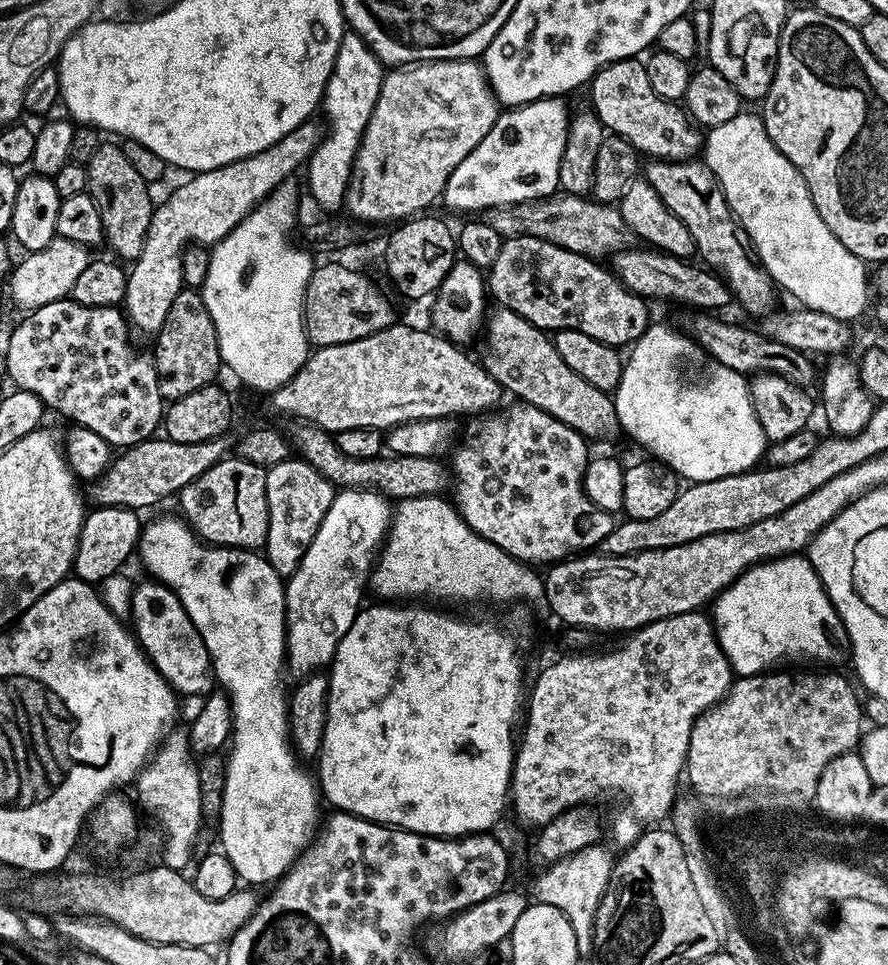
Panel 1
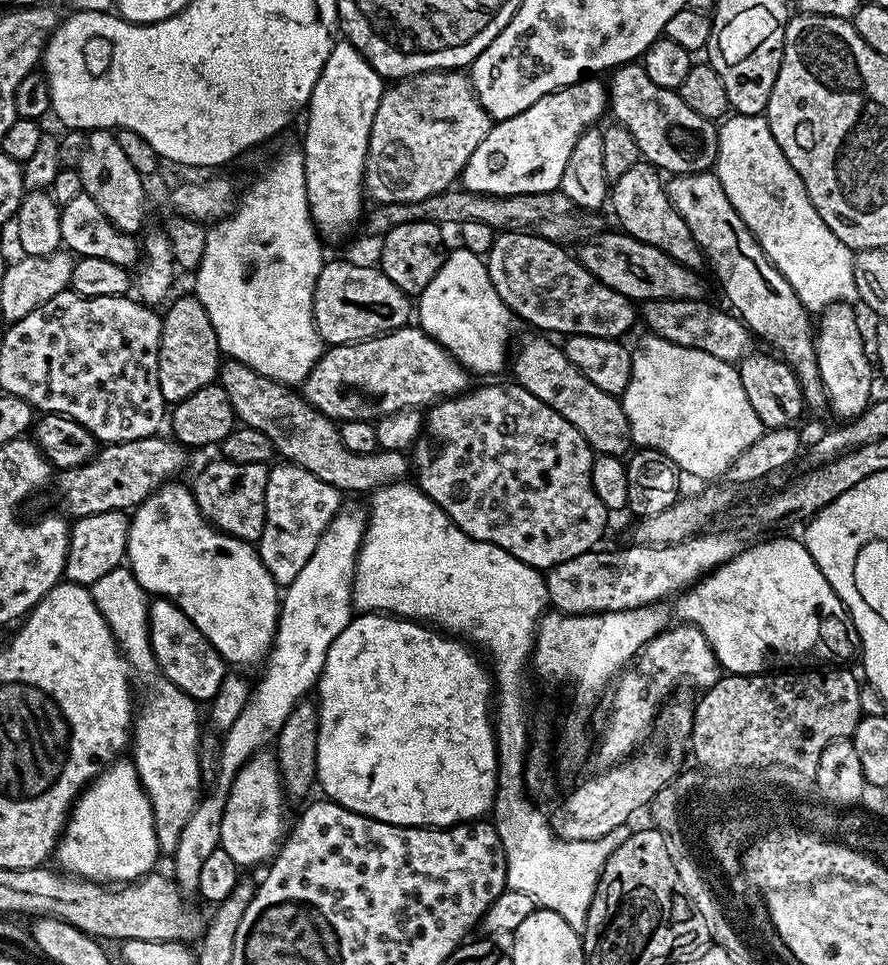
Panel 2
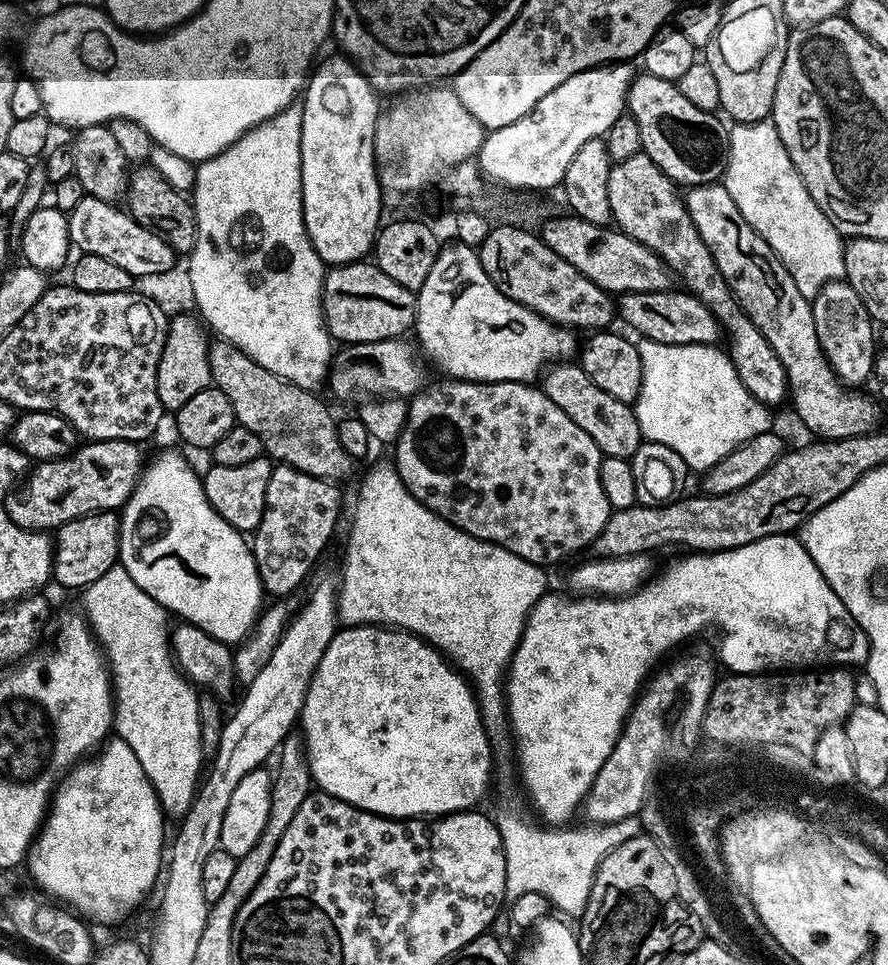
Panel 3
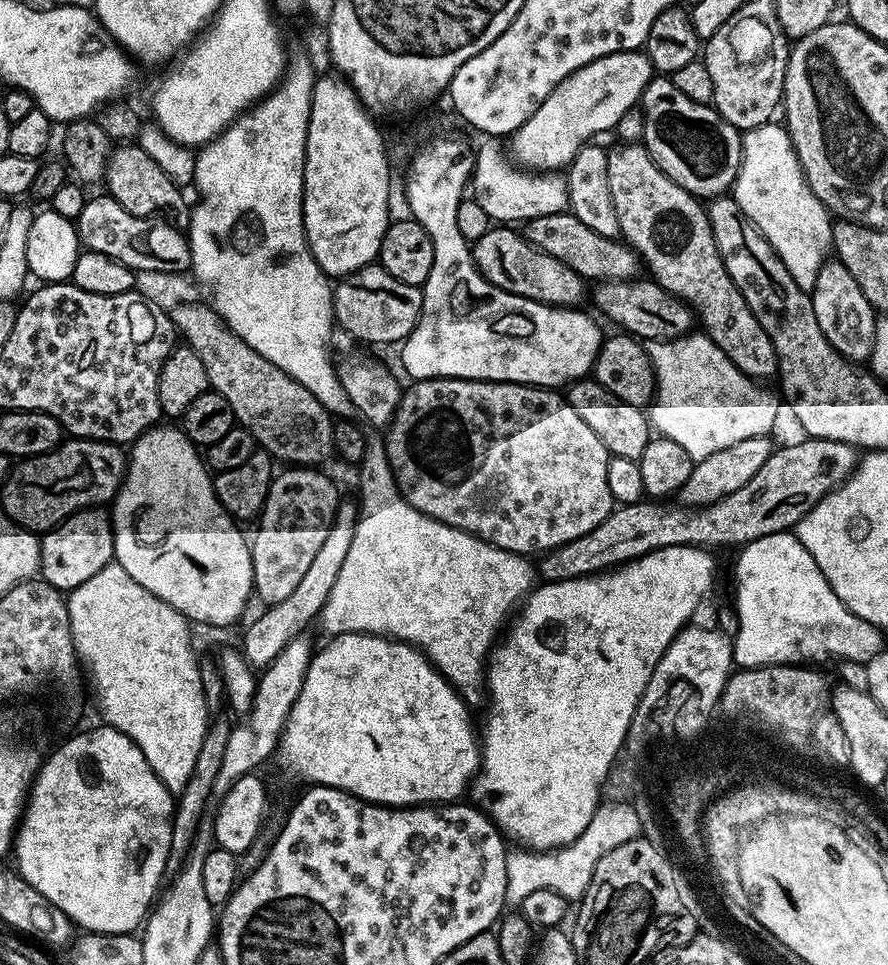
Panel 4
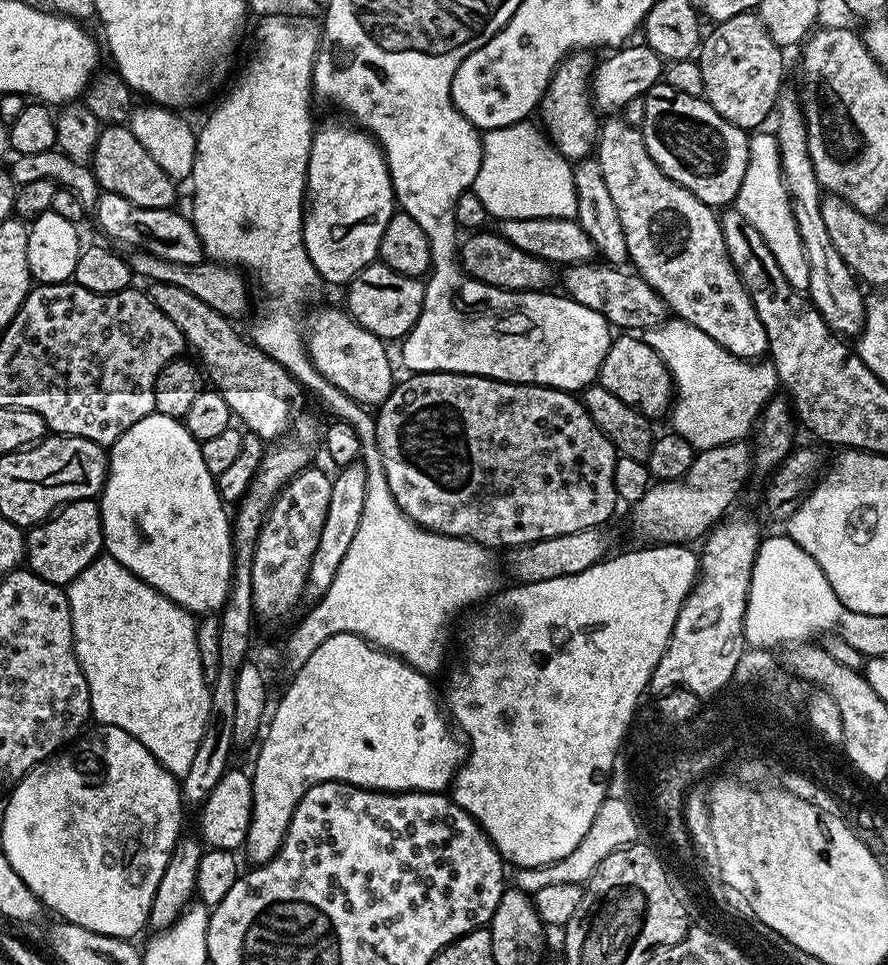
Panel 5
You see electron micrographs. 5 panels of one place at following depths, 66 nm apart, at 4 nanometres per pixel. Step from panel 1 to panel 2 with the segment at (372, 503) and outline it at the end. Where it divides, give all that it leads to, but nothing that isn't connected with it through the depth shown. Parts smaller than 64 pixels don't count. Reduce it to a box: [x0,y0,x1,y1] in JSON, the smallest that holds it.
[170,510,365,894]

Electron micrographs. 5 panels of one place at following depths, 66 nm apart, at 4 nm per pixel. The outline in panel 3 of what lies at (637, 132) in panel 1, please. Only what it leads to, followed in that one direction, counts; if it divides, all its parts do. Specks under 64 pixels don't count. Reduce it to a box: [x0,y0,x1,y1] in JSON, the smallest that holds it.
[626,74,728,185]

